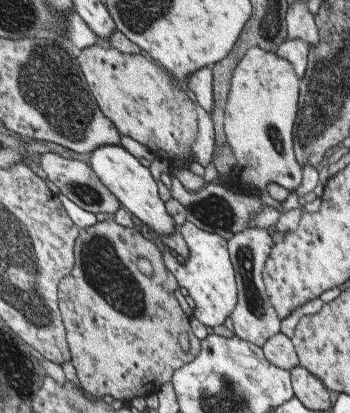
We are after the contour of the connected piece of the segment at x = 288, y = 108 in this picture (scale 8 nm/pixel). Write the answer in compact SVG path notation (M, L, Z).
M258 47L249 48L232 70L230 90L223 111L223 130L226 142L236 158L239 180L243 185L251 185L262 191L269 183L278 184L288 191L299 186L301 167L295 161L291 147L291 130L297 115L299 81L291 63Z

